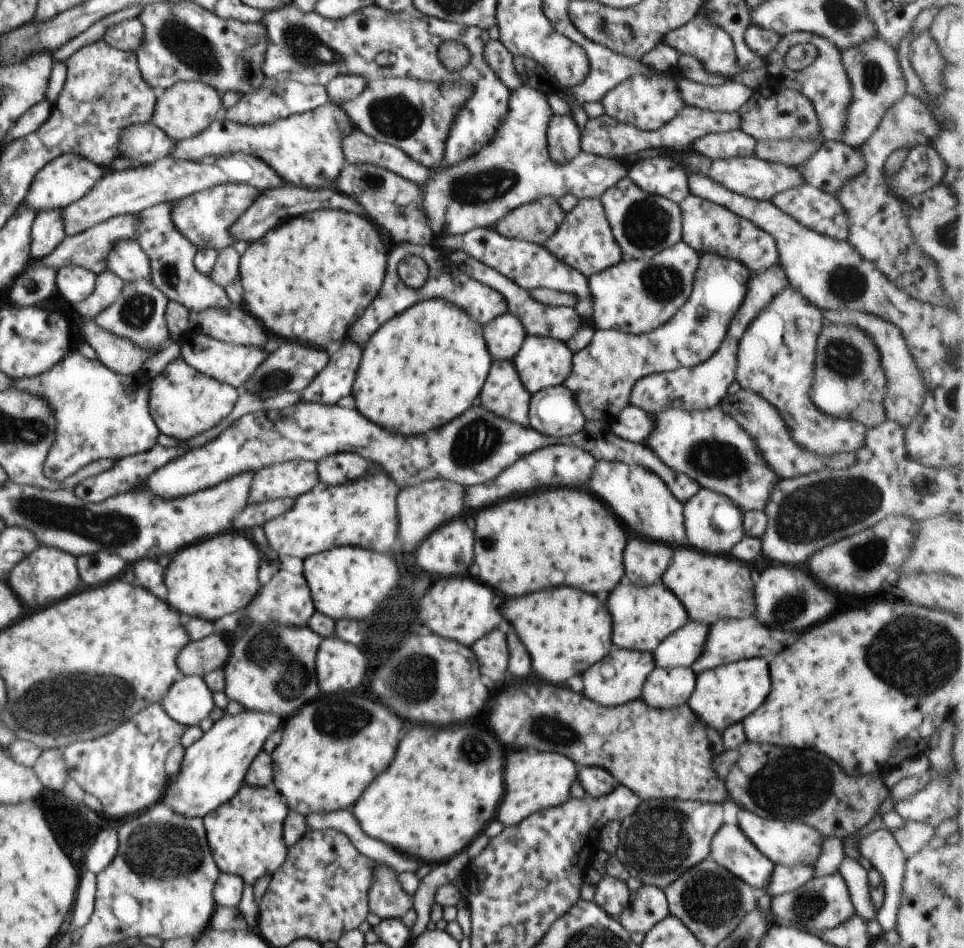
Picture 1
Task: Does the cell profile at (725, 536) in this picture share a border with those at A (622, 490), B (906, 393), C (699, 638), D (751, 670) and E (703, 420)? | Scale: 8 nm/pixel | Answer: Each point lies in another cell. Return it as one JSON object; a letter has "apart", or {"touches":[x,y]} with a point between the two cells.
{"A":{"touches":[684,526]},"B":"apart","C":"apart","D":"apart","E":{"touches":[725,497]}}

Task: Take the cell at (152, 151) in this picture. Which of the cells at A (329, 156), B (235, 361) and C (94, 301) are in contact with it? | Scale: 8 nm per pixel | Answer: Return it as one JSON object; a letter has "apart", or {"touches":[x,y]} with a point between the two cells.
{"A":{"touches":[172,148]},"B":"apart","C":"apart"}

